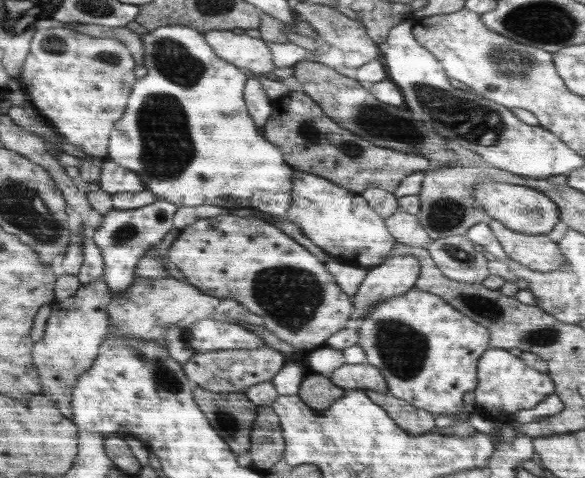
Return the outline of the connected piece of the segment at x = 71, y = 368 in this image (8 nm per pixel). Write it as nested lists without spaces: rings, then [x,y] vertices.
[[[103,278],[80,284],[80,288],[70,298],[52,301],[44,336],[34,341],[34,362],[42,380],[40,395],[50,398],[55,407],[69,419],[73,418],[71,400],[76,381],[95,362],[108,336],[110,312],[106,308],[111,299],[112,292]]]

